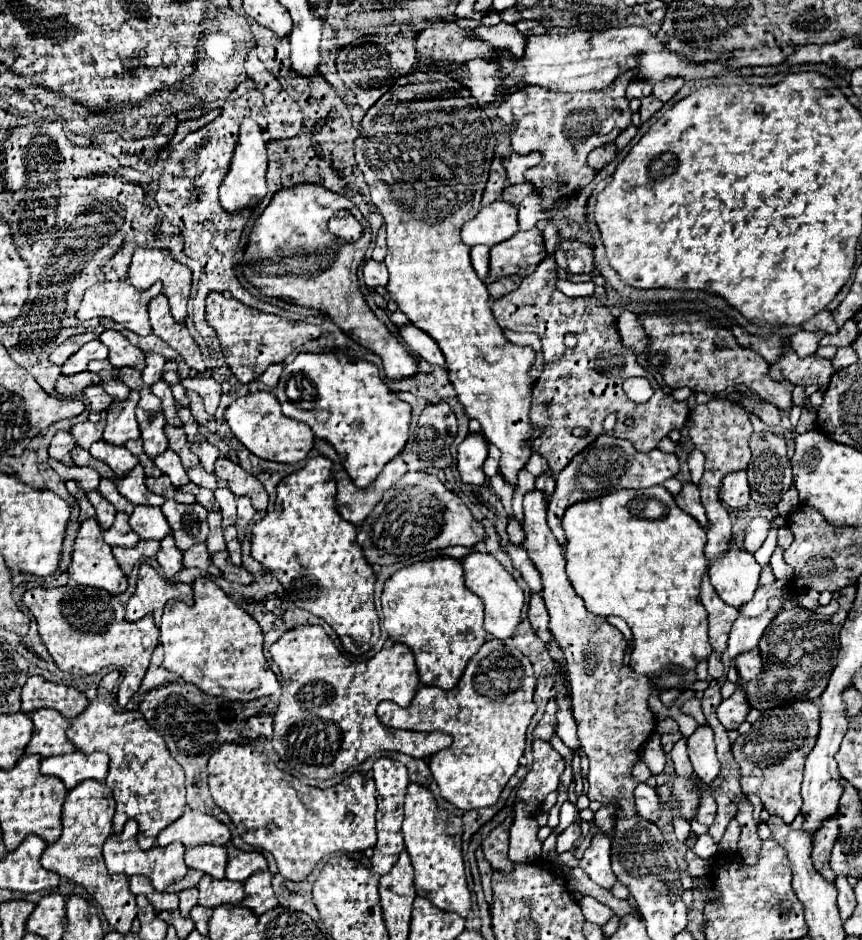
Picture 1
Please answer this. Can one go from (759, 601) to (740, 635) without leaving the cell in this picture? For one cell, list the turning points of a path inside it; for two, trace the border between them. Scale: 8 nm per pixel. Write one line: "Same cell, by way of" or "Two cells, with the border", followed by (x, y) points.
Two cells, with the border (740, 615), (747, 618), (752, 618), (764, 614), (768, 609)

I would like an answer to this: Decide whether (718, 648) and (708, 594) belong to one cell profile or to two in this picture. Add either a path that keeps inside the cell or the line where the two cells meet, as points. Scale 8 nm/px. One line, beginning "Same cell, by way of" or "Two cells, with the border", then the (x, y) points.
Same cell, by way of (714, 621), (708, 604)

